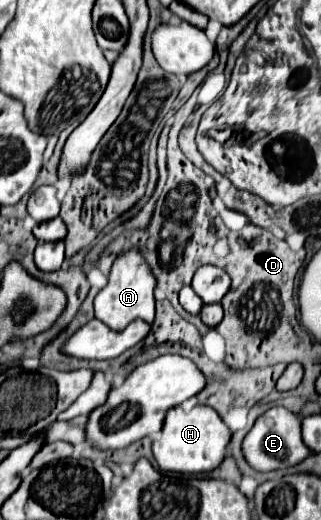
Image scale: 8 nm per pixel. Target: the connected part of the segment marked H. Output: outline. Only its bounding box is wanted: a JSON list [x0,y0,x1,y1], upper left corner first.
[152,406,230,474]

